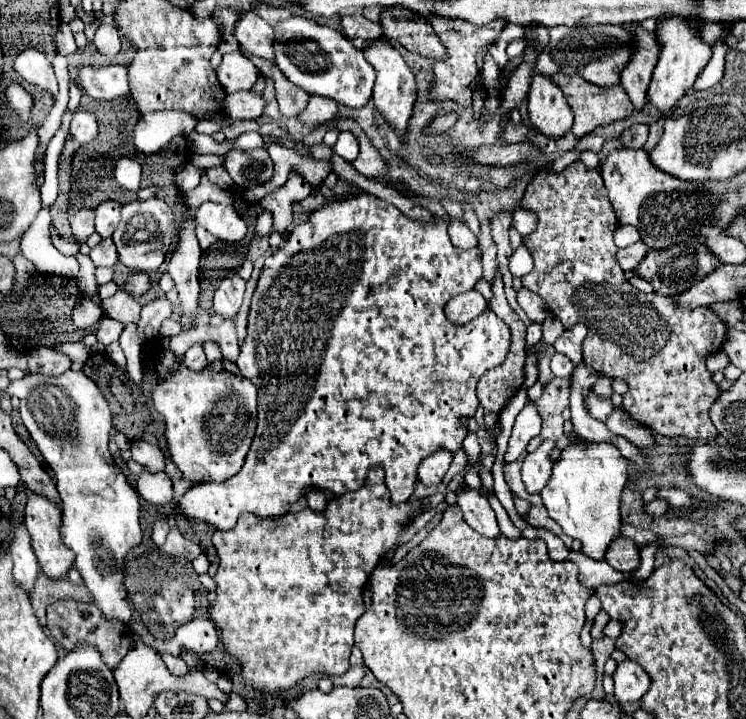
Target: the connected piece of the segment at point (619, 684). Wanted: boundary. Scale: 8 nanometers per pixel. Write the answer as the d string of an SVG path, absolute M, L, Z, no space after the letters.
M625 659L623 663L617 665L617 671L613 673L613 681L615 681L615 699L619 703L639 701L651 683L643 667L631 659Z

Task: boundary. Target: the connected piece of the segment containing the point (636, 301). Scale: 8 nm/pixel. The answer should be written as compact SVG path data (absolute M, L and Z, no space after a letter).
M581 161L571 163L561 175L553 175L549 167L541 169L525 189L523 207L535 211L539 217L537 229L523 239L535 261L533 271L521 277L523 287L541 295L565 329L571 329L575 323L583 323L589 329L583 339L583 363L601 375L627 381L631 391L623 399L623 409L651 431L667 437L715 439L717 429L709 419L709 407L719 391L705 369L705 359L719 351L727 331L719 315L711 307L685 309L673 297L643 293L629 283L615 259L617 245L613 243L613 235L619 225L597 169L587 169Z

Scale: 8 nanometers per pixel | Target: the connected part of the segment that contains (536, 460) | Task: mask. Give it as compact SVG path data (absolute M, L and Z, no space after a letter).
M543 441L533 453L527 453L523 459L523 483L529 493L541 493L549 479L549 471L553 467L551 451L555 443L553 441Z

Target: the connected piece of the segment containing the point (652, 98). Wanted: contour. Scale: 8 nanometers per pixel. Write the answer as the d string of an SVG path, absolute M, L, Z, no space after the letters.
M665 15L659 19L657 35L659 35L663 49L661 49L661 57L657 61L657 67L653 71L647 99L649 99L649 105L657 107L657 111L663 115L667 115L677 105L677 101L693 87L697 75L705 69L707 61L711 59L711 47L707 43L703 43L691 31L691 25L695 21L697 21L695 17L671 17L671 15Z

